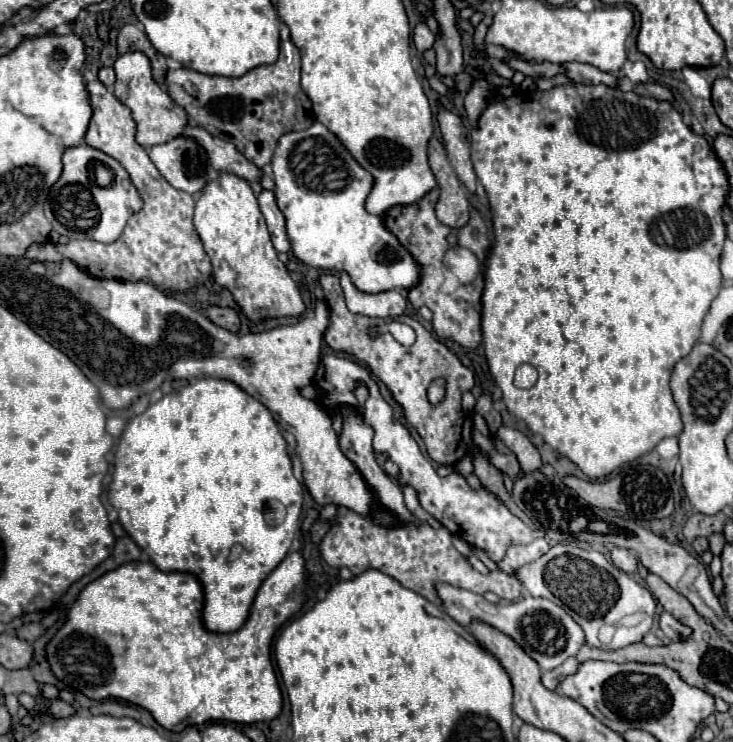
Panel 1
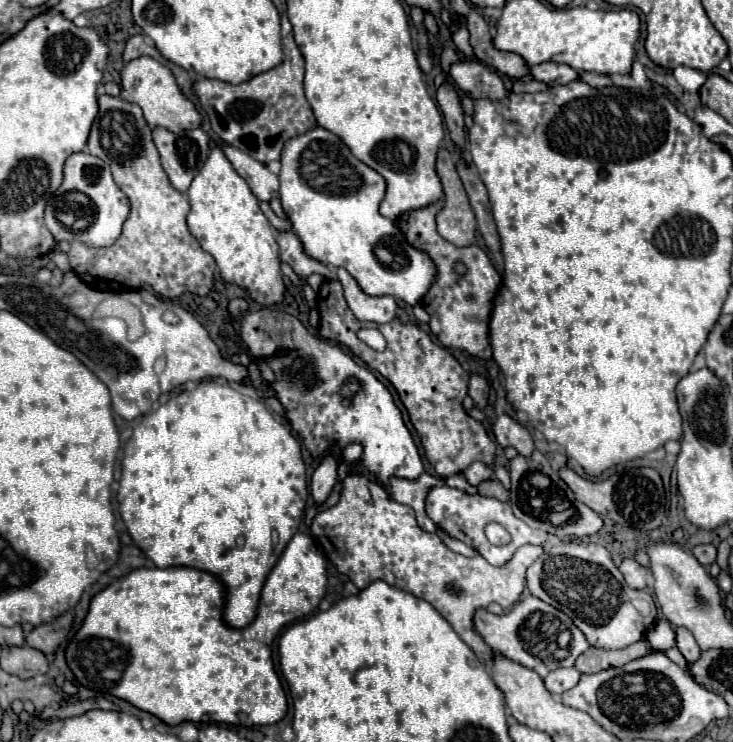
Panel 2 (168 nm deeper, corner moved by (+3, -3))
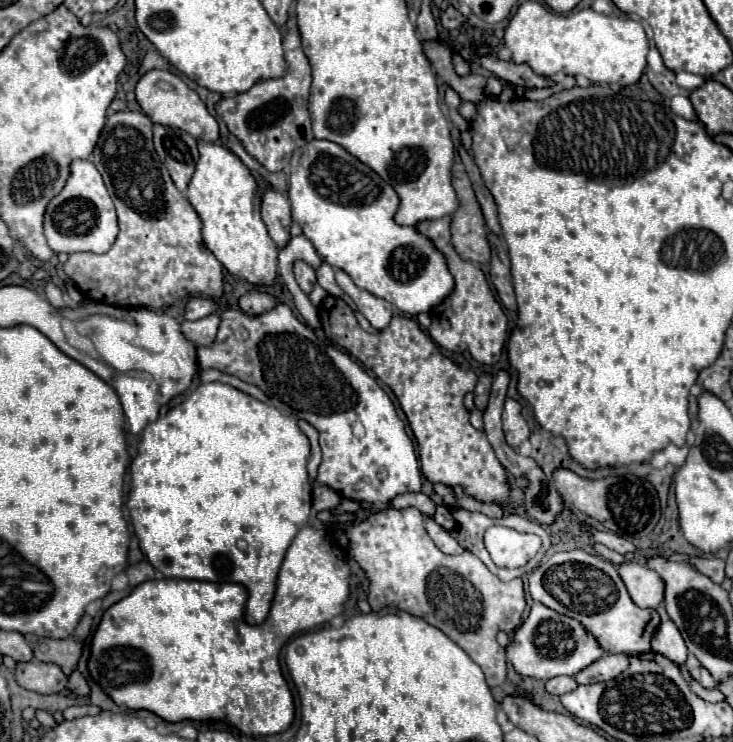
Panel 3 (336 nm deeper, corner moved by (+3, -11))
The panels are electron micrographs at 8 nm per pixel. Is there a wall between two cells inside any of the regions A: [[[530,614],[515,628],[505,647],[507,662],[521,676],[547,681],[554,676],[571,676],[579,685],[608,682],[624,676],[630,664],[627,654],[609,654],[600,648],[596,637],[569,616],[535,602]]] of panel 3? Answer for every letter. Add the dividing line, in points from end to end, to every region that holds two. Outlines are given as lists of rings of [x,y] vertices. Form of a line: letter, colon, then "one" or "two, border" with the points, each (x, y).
A: two, border (605, 653), (580, 669), (573, 676)

